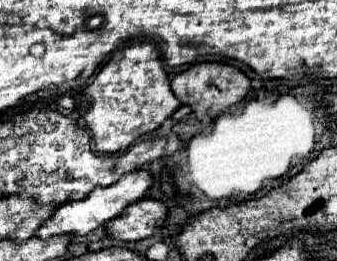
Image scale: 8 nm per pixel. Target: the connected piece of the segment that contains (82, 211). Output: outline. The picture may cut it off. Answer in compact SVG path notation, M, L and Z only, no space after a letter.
M134 171L134 173L128 173L124 175L120 181L116 181L114 185L110 187L100 187L100 189L94 189L84 201L76 201L76 203L64 203L60 205L52 217L48 217L48 221L44 221L44 225L40 225L36 231L34 231L34 237L40 237L40 239L48 239L52 235L88 235L90 231L98 229L100 225L104 225L106 221L114 219L116 215L120 215L130 203L142 199L142 195L150 189L152 185L152 177L148 171Z

